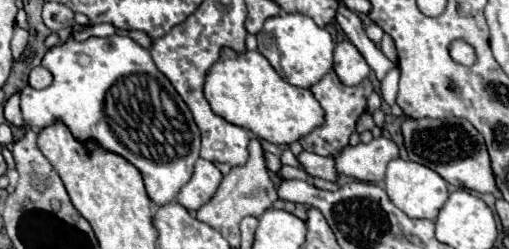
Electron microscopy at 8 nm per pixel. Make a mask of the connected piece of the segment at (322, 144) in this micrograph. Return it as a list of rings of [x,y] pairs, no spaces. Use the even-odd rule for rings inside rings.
[[[330,72],[318,84],[314,84],[310,88],[310,92],[314,94],[314,98],[320,102],[320,106],[324,110],[324,124],[318,126],[316,130],[312,130],[308,136],[300,138],[298,142],[302,144],[304,150],[314,152],[318,156],[336,156],[348,144],[350,134],[356,130],[356,120],[366,110],[366,98],[372,94],[372,84],[370,84],[370,80],[364,80],[358,86],[344,86],[338,80],[338,76],[334,72]]]

